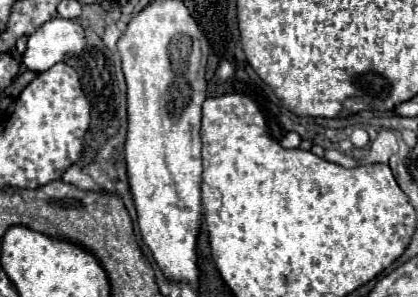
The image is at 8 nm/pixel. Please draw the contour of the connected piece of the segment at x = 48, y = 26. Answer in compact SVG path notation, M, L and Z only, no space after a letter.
M53 18L29 36L23 64L31 72L45 72L67 56L77 56L83 46L85 36L77 20Z

